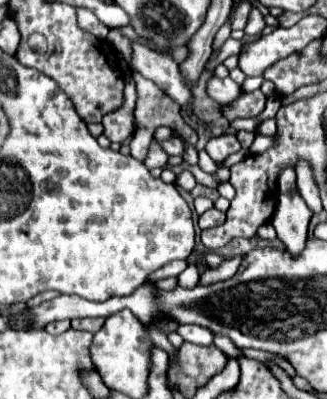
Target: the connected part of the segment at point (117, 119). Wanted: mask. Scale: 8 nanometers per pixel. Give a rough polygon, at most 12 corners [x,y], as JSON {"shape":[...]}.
{"shape":[[135,82],[125,84],[125,104],[105,114],[105,136],[125,142],[133,134]]}

